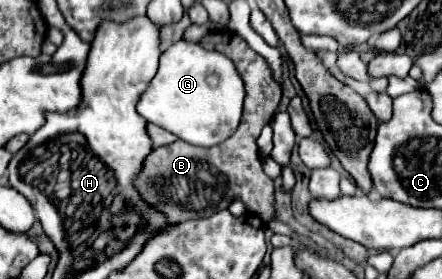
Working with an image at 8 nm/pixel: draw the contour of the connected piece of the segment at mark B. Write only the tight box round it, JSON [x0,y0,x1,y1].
[137,31,281,223]

